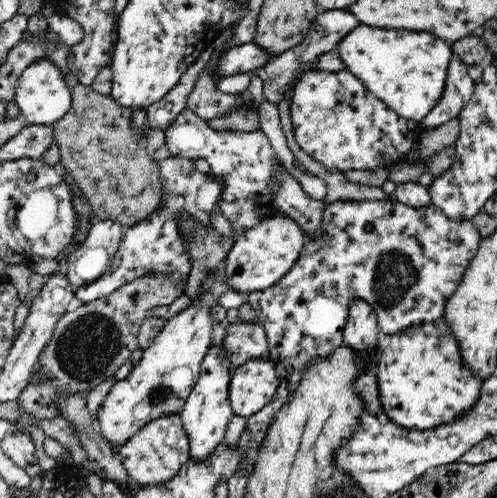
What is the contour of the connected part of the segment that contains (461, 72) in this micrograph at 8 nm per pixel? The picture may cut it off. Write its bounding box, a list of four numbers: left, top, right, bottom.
[420,58,475,130]

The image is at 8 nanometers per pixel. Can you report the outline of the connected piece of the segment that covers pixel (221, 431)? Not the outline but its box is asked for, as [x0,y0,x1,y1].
[179,344,235,460]

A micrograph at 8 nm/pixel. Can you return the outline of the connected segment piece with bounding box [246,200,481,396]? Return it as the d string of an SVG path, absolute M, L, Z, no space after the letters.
M337 200L327 203L321 237L314 240L306 234L306 238L307 243L294 268L277 284L246 296L246 302L258 313L266 331L270 360L275 365L283 364L289 372L290 396L300 386L305 370L318 360L328 360L334 350L342 347L343 328L350 305L356 299L362 299L374 309L384 335L393 335L414 324L444 317L446 303L457 291L481 240L472 221L448 219L434 204L417 209L393 200Z

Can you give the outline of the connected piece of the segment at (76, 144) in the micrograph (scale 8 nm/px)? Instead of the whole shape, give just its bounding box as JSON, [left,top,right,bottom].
[52,76,165,228]

